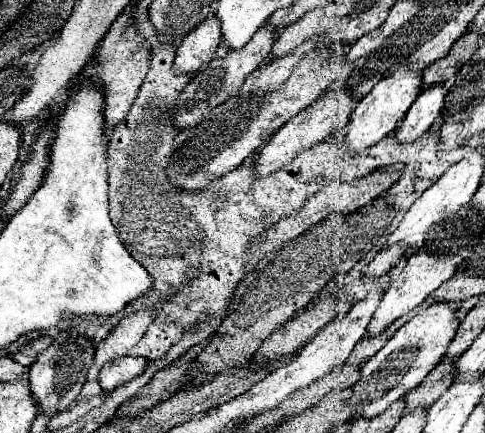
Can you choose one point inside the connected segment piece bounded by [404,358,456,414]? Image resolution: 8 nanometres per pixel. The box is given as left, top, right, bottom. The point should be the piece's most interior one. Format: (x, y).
(430, 389)

